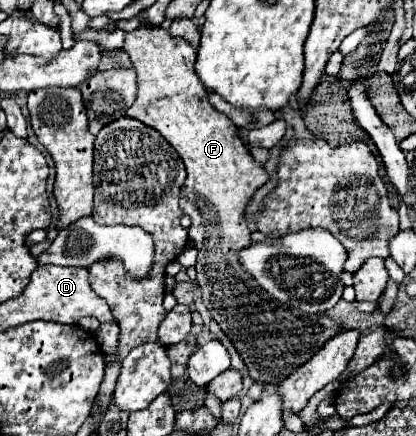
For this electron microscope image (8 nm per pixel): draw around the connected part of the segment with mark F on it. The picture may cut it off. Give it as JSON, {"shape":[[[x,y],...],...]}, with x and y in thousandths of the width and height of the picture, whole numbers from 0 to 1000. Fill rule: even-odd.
{"shape":[[[337,57],[332,67],[303,76],[293,117],[313,126],[313,140],[322,144],[332,172],[332,222],[303,264],[341,278],[346,287],[370,291],[423,342],[452,392],[442,433],[433,438],[433,479],[462,502],[452,539],[476,571],[471,640],[486,663],[490,700],[500,704],[510,732],[524,736],[534,759],[548,768],[548,778],[582,814],[587,833],[596,837],[601,865],[630,883],[673,878],[721,837],[731,837],[793,773],[803,773],[817,759],[813,736],[784,722],[736,722],[702,709],[697,700],[659,690],[630,658],[620,658],[620,649],[611,649],[611,640],[572,603],[563,576],[587,571],[606,557],[601,553],[606,530],[591,521],[587,507],[587,475],[606,452],[606,443],[644,415],[644,401],[635,383],[601,360],[596,342],[587,337],[587,328],[567,305],[567,287],[538,259],[524,259],[505,241],[500,209],[486,200],[466,163],[471,112],[452,94],[413,85],[385,57]]]}

